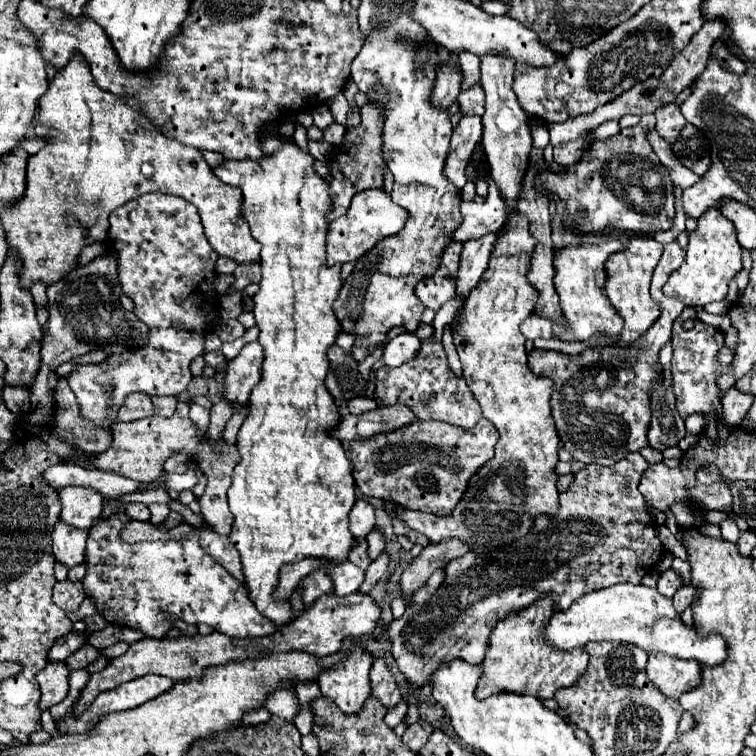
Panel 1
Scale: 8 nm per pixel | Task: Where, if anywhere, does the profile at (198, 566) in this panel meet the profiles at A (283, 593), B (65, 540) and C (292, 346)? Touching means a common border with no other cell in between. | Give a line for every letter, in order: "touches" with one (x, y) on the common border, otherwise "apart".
A: apart
B: touches (85, 546)
C: touches (259, 611)

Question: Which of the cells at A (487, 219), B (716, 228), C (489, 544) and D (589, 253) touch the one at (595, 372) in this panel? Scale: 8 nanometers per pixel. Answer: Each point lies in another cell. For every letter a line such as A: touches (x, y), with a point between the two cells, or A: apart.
A: apart
B: touches (667, 280)
C: touches (550, 397)
D: touches (605, 347)

